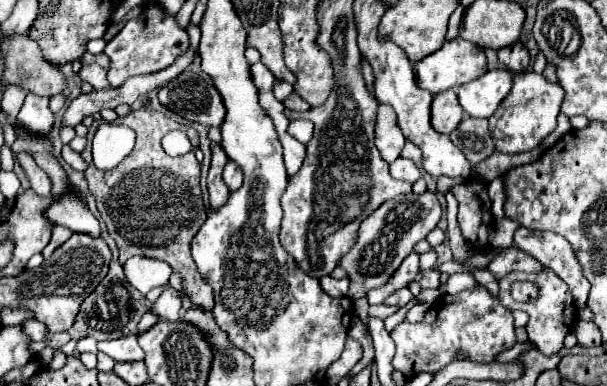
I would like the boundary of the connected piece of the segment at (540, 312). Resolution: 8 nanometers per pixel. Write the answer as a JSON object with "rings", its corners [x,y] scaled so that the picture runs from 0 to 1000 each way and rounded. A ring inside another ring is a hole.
{"rings":[[[893,694],[890,705],[840,705],[840,710],[830,715],[820,736],[824,736],[824,762],[820,762],[824,782],[827,782],[834,798],[863,803],[863,808],[873,819],[873,829],[870,829],[870,839],[867,839],[870,876],[873,876],[880,891],[886,891],[886,907],[890,907],[896,922],[916,917],[916,912],[923,907],[926,886],[929,886],[932,860],[939,860],[939,850],[946,845],[946,829],[949,829],[949,793],[942,793],[942,788],[946,788],[946,772],[942,772],[942,762],[936,756],[932,731],[929,731],[919,710],[913,710],[913,699]],[[853,725],[860,725],[860,731],[863,731],[863,725],[873,725],[873,731],[880,731],[880,736],[890,741],[886,788],[853,788],[853,782],[843,777],[843,767],[840,767],[840,736],[843,736],[843,731],[853,731]]]}

